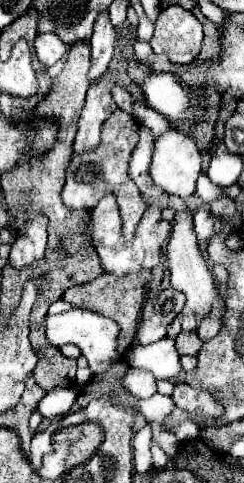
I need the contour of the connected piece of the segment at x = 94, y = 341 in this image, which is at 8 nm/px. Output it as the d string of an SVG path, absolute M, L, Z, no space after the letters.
M71 309L67 313L59 315L47 315L45 317L45 335L49 345L61 347L67 343L73 343L81 349L81 353L89 361L89 369L99 375L103 373L109 365L113 365L119 355L117 355L117 335L119 335L119 325L113 319L107 319L99 313L87 311L87 309Z

